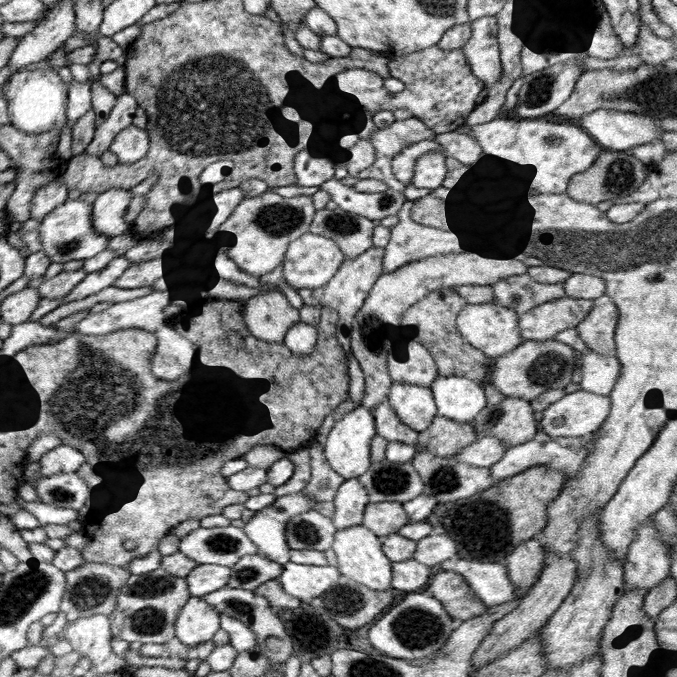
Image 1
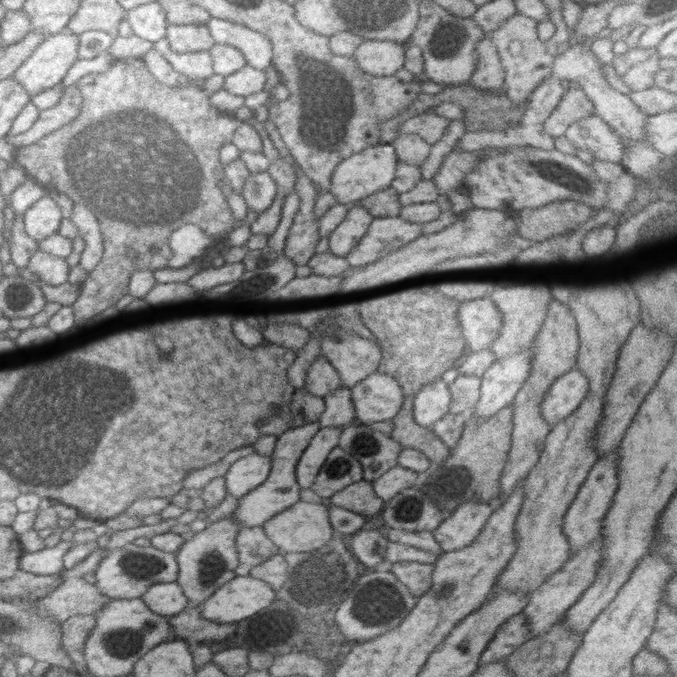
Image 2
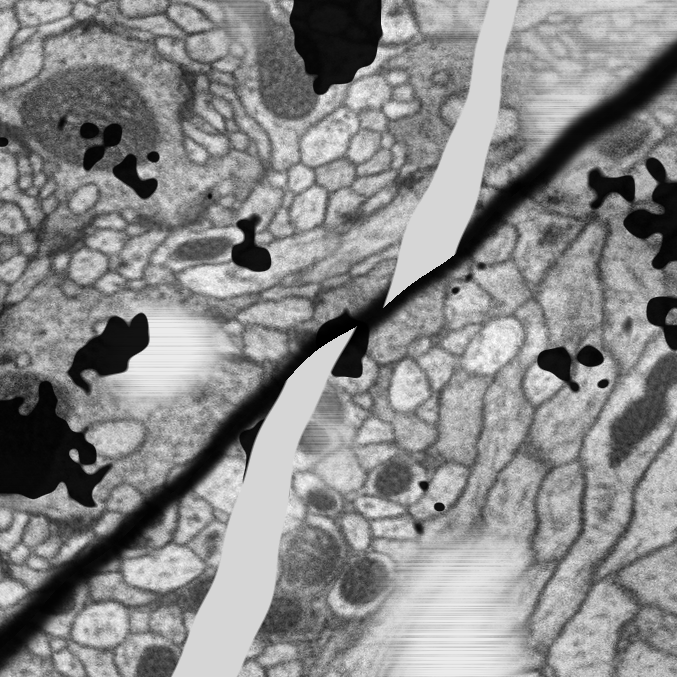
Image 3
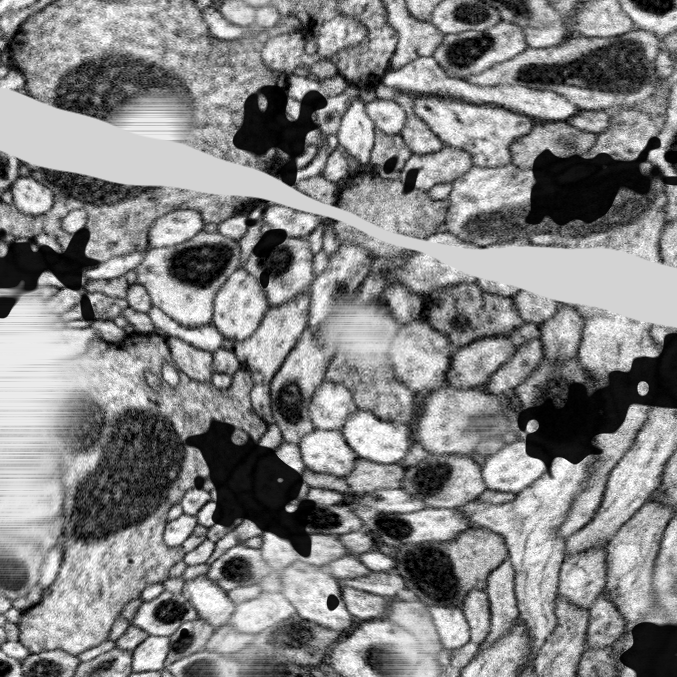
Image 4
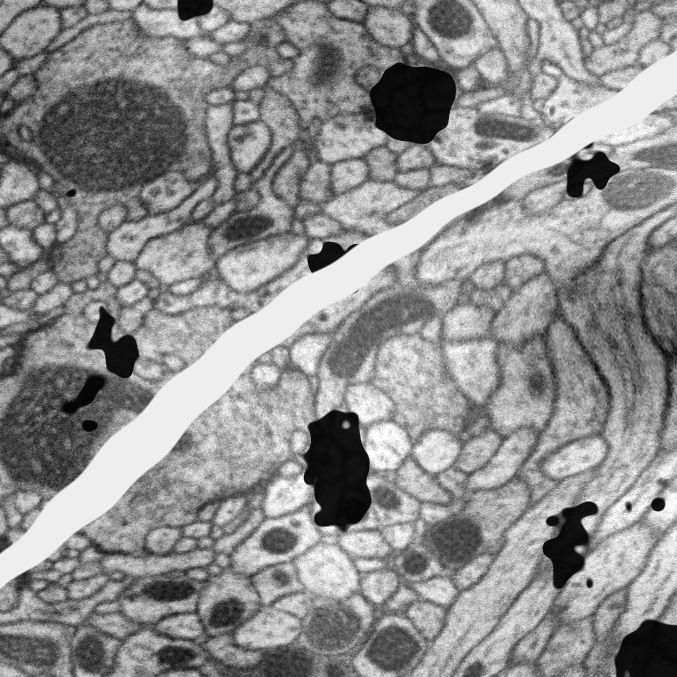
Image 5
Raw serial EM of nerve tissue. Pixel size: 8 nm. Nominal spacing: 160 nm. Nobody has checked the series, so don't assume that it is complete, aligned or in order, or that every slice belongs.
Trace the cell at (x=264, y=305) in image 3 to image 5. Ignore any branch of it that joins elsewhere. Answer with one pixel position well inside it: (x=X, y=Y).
(x=305, y=355)

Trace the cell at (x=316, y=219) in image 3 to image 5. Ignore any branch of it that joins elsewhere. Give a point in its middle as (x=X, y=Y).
(x=347, y=176)

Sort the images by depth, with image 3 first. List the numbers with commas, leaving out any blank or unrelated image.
3, 2, 5, 1, 4

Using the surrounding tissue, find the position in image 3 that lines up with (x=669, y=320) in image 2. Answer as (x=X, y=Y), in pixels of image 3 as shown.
(x=639, y=313)

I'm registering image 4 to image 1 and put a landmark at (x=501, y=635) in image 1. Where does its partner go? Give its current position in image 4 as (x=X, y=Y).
(x=461, y=673)

